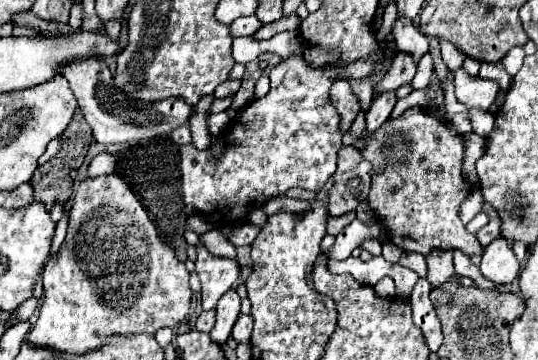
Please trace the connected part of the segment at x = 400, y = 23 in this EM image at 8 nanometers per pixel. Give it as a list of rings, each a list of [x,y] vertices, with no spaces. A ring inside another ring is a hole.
[[[399,17],[395,21],[393,35],[395,35],[395,41],[397,41],[397,51],[413,55],[415,65],[429,51],[429,37],[423,35],[417,27],[413,27],[413,21],[407,19],[407,17]]]

